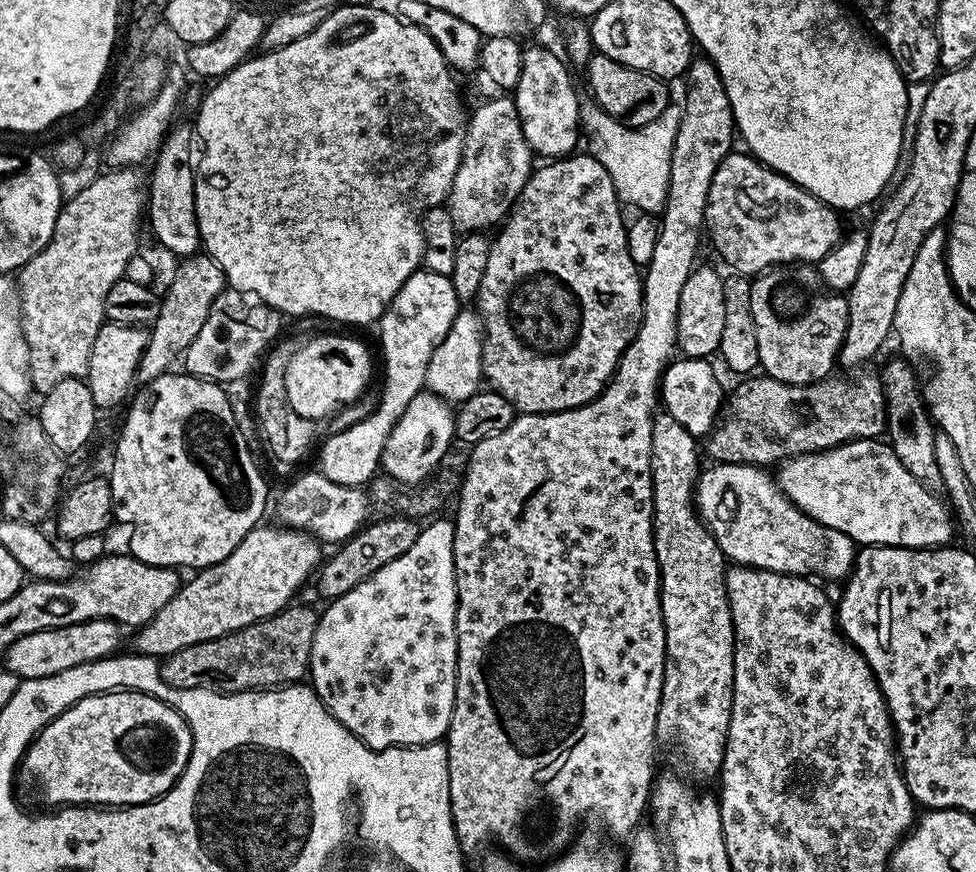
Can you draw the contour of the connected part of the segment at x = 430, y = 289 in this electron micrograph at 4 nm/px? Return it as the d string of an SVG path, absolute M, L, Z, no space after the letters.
M417 270L410 274L410 278L406 278L406 282L402 282L402 290L398 290L392 305L378 321L380 344L384 347L384 368L388 371L380 405L377 408L375 405L364 419L351 424L349 428L333 431L333 436L321 446L318 471L330 482L359 488L377 475L381 467L380 455L394 422L398 422L406 406L410 406L410 398L414 398L425 387L424 379L430 358L442 338L446 338L461 308L449 277Z

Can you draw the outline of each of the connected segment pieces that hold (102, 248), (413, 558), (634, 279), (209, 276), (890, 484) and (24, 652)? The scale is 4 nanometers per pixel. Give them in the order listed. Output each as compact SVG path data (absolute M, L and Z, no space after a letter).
M132 168L108 171L90 182L78 198L63 201L50 242L18 272L20 325L32 363L32 387L40 394L58 386L58 382L66 378L87 377L94 338L98 338L98 330L106 322L106 294L110 294L110 286L114 286L114 282L125 279L126 264L138 252L136 243L140 240L140 214L142 218L146 208L142 180L140 184Z
M433 519L420 528L418 538L406 554L394 558L394 562L386 562L370 578L358 582L354 590L335 597L332 604L325 612L319 613L316 621L316 633L312 649L308 655L308 671L310 673L311 691L318 694L318 698L354 734L367 748L381 752L387 748L419 748L425 744L434 744L443 741L448 735L450 718L454 710L454 698L456 697L456 575L454 574L454 530L455 523L451 519Z
M569 154L563 158L553 159L551 162L544 162L544 164L533 171L532 176L526 182L526 186L522 190L522 194L516 199L516 207L508 213L506 219L503 221L502 227L495 233L492 240L492 249L490 250L490 258L486 258L486 274L482 274L482 286L480 287L480 294L478 297L478 315L482 325L482 335L484 337L484 380L487 381L495 391L502 393L506 399L512 403L521 413L527 414L530 412L561 412L567 408L581 408L582 405L588 404L590 401L596 399L597 396L603 392L608 381L616 375L616 367L620 364L620 358L624 355L624 351L628 349L628 344L635 338L637 330L640 328L640 319L644 317L644 289L642 287L642 276L638 271L638 265L633 262L632 255L628 249L628 228L624 224L624 216L620 213L622 209L622 201L616 195L616 187L610 178L610 174L606 170L606 166L602 166L602 162L598 162L595 156L591 154Z
M197 254L181 259L168 284L168 289L163 289L160 302L160 317L150 325L148 344L140 359L136 371L136 379L141 385L149 384L154 378L167 376L172 364L181 359L184 351L198 338L198 330L206 323L206 314L210 306L214 306L214 298L222 294L226 287L224 271L218 262L207 254Z
M883 439L850 440L823 452L807 452L779 465L774 479L782 495L812 520L846 534L860 546L885 544L895 548L938 548L949 543L954 520L939 495L931 493L899 461L890 443Z
M94 619L74 626L34 631L33 634L23 635L8 647L4 653L4 666L7 671L25 681L42 682L53 674L61 673L62 670L111 657L119 649L117 647L120 644L120 632L121 625L108 619Z

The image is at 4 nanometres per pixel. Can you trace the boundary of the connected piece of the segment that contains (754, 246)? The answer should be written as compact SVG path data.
M733 150L720 163L714 174L714 182L708 195L708 208L704 212L704 223L707 239L709 236L717 254L726 263L732 264L731 271L752 278L781 264L799 262L815 265L830 254L832 248L842 240L840 220L836 216L839 216L837 209L824 204L804 188L799 188L793 180L788 180L781 172L767 168L747 151Z

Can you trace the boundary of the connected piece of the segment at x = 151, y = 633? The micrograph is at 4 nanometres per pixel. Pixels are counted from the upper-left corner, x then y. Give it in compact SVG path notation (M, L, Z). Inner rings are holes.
M257 526L252 529L251 532L246 534L246 538L242 538L242 542L235 548L226 559L217 564L211 564L208 568L201 568L195 573L196 576L193 580L185 579L181 583L180 587L176 589L174 598L170 598L170 602L166 602L166 606L162 606L162 610L158 610L158 614L154 614L154 618L150 618L150 622L141 624L139 628L135 629L134 636L136 636L136 648L135 651L142 656L155 656L157 658L163 658L174 654L178 650L186 650L186 646L194 646L194 642L206 642L207 640L213 640L219 636L225 636L230 634L234 630L242 630L246 626L250 626L254 622L259 620L265 620L267 616L272 616L276 612L282 612L285 608L289 607L293 603L296 591L307 582L308 579L313 579L314 573L321 567L322 555L320 556L321 545L315 536L309 535L307 531L297 530L295 528L287 528L283 526L275 526L276 528L264 528L265 526Z

